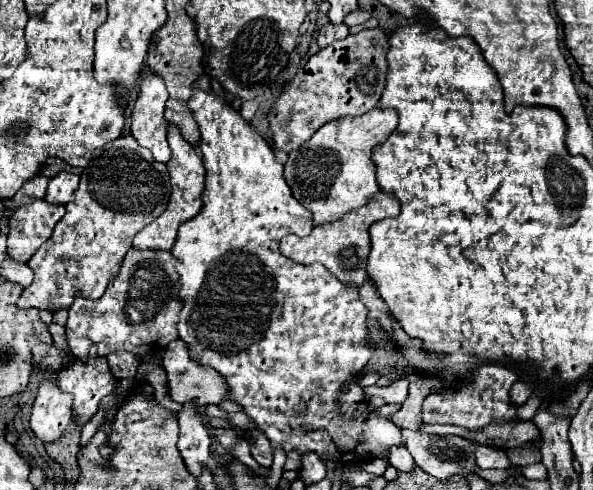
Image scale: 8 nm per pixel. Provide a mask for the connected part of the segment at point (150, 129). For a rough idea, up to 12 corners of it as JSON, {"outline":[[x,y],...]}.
{"outline":[[158,74],[140,82],[132,136],[168,164],[168,92]]}

